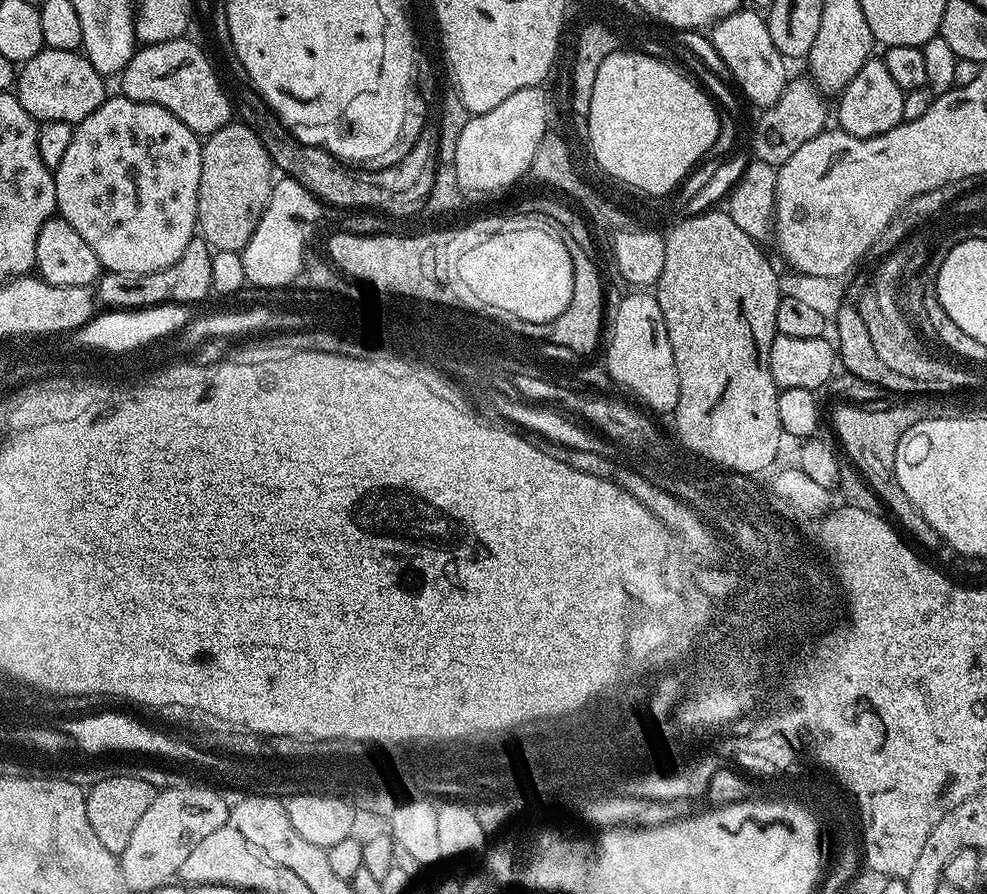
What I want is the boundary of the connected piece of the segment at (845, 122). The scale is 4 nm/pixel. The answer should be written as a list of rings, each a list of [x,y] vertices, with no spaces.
[[[870,58],[854,74],[851,82],[839,93],[840,105],[836,108],[839,131],[854,134],[854,138],[874,138],[894,130],[894,126],[904,123],[903,100],[905,89],[900,89],[901,81],[884,65],[883,59]]]

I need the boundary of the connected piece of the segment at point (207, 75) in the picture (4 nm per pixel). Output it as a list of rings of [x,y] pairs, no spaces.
[[[189,38],[178,40],[167,40],[161,44],[146,44],[137,47],[135,54],[130,58],[130,62],[120,73],[118,83],[119,91],[134,102],[150,102],[170,110],[174,118],[186,122],[190,130],[201,138],[207,138],[216,131],[233,123],[234,104],[228,101],[228,96],[224,93],[224,88],[220,85],[220,80],[216,77],[216,68],[208,61],[208,56]]]

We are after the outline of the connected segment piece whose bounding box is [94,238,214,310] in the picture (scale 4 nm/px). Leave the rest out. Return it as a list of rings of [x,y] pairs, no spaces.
[[[193,238],[190,246],[174,262],[174,266],[166,266],[166,270],[158,270],[154,274],[134,274],[120,276],[117,272],[105,271],[94,285],[96,299],[105,309],[140,309],[154,307],[156,304],[181,304],[192,306],[204,300],[212,292],[212,257],[213,249],[203,238]]]

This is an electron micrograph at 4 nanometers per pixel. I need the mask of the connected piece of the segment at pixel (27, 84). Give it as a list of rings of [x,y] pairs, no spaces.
[[[44,47],[34,54],[19,69],[18,79],[14,85],[14,95],[22,102],[22,110],[33,116],[37,122],[66,122],[73,126],[82,118],[94,114],[98,106],[106,99],[104,92],[105,77],[90,66],[90,62],[79,51],[54,50]]]

